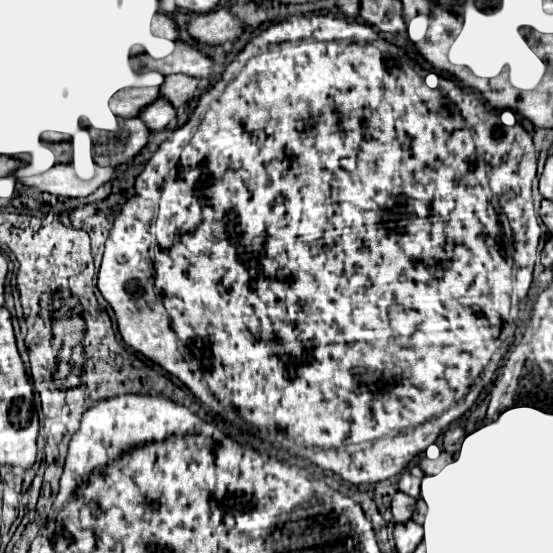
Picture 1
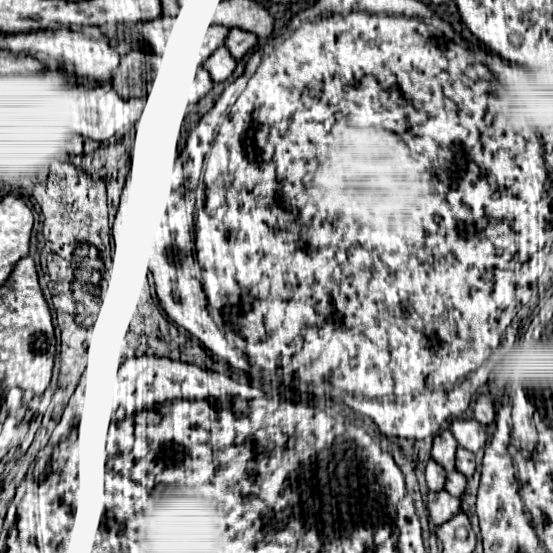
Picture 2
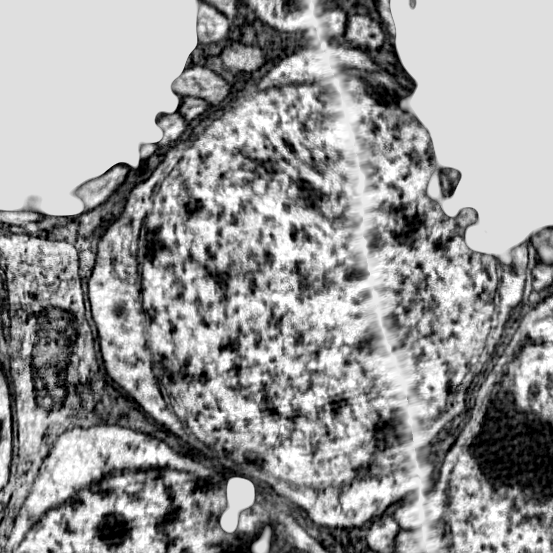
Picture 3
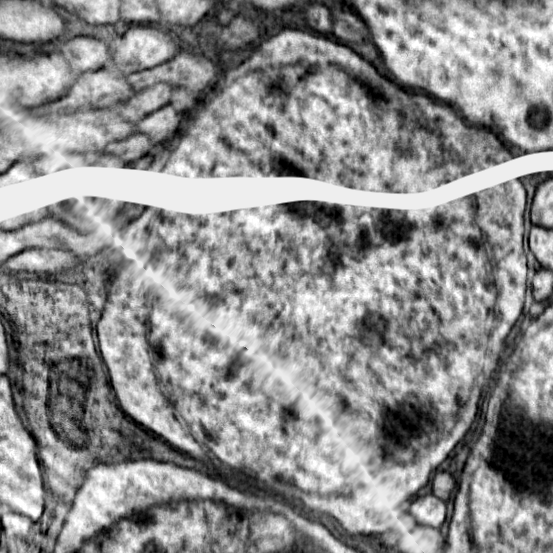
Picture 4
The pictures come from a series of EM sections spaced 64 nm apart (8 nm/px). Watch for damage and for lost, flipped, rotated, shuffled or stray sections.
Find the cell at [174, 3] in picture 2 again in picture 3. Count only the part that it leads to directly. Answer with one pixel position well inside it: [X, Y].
[198, 82]

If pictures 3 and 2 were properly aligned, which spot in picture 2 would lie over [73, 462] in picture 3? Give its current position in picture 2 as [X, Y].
[138, 386]

